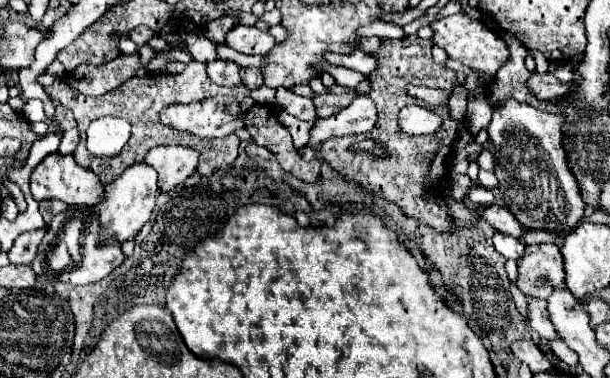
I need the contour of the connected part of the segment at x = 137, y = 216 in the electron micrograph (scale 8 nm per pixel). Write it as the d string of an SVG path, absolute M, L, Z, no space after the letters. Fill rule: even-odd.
M144 161L130 165L118 179L108 183L104 203L98 203L94 207L94 211L98 213L100 223L102 223L102 237L110 239L112 235L116 235L120 243L134 237L142 229L142 225L150 220L154 210L154 201L158 195L156 183L158 183L158 179L156 179L154 167L146 165Z

